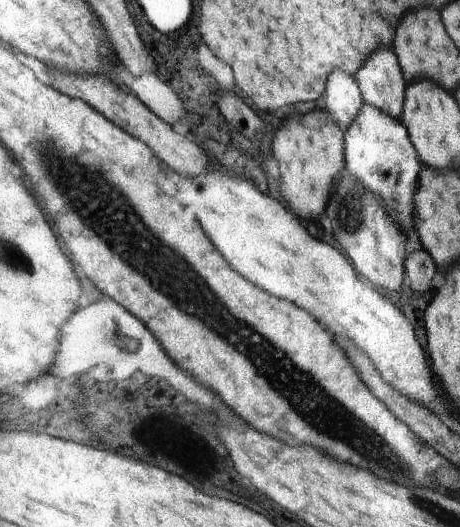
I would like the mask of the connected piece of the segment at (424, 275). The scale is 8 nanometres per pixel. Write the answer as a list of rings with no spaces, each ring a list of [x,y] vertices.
[[[424,248],[412,251],[409,258],[406,259],[406,276],[412,284],[412,290],[416,290],[420,294],[430,290],[430,286],[432,286],[430,282],[437,270],[438,267],[433,258]]]

